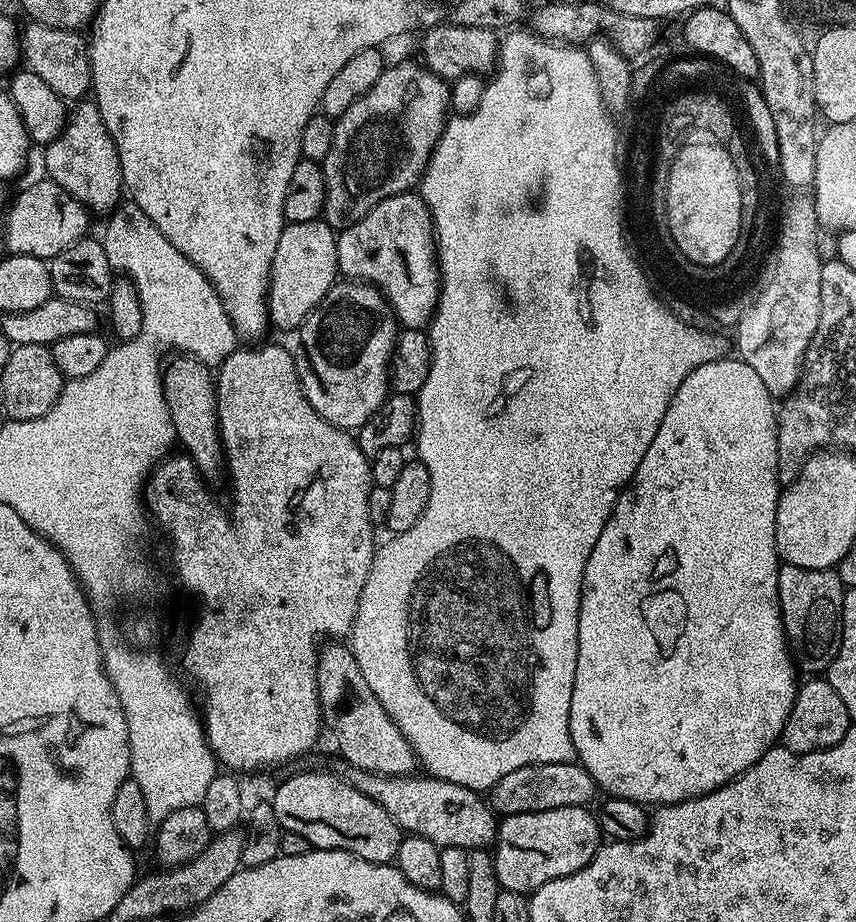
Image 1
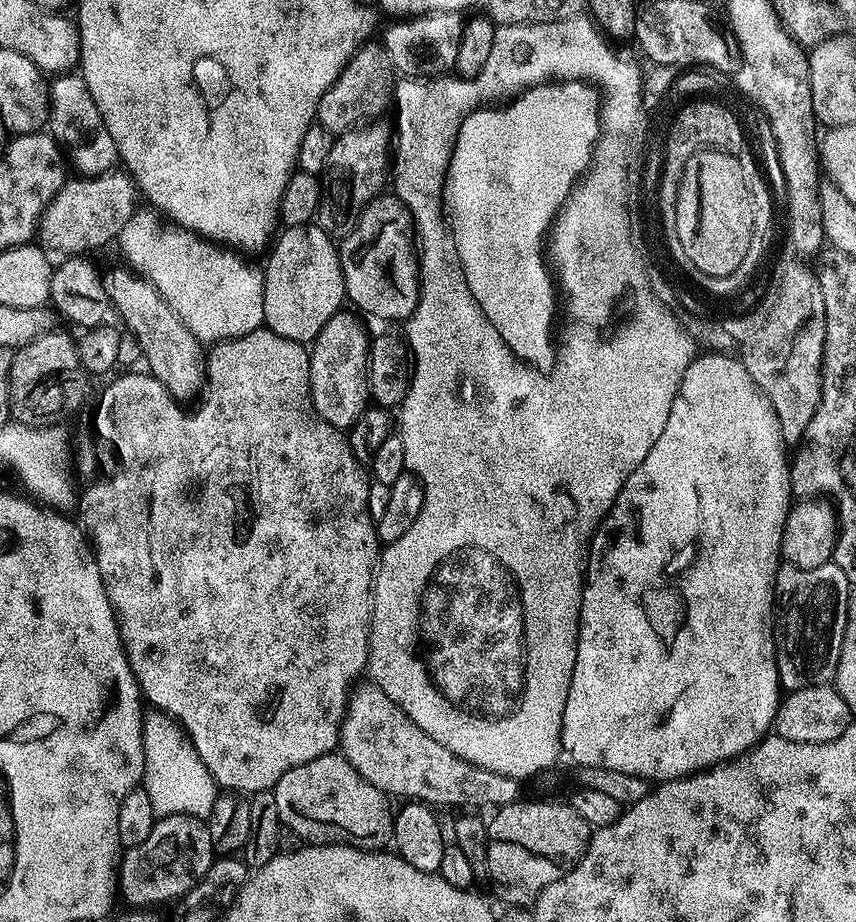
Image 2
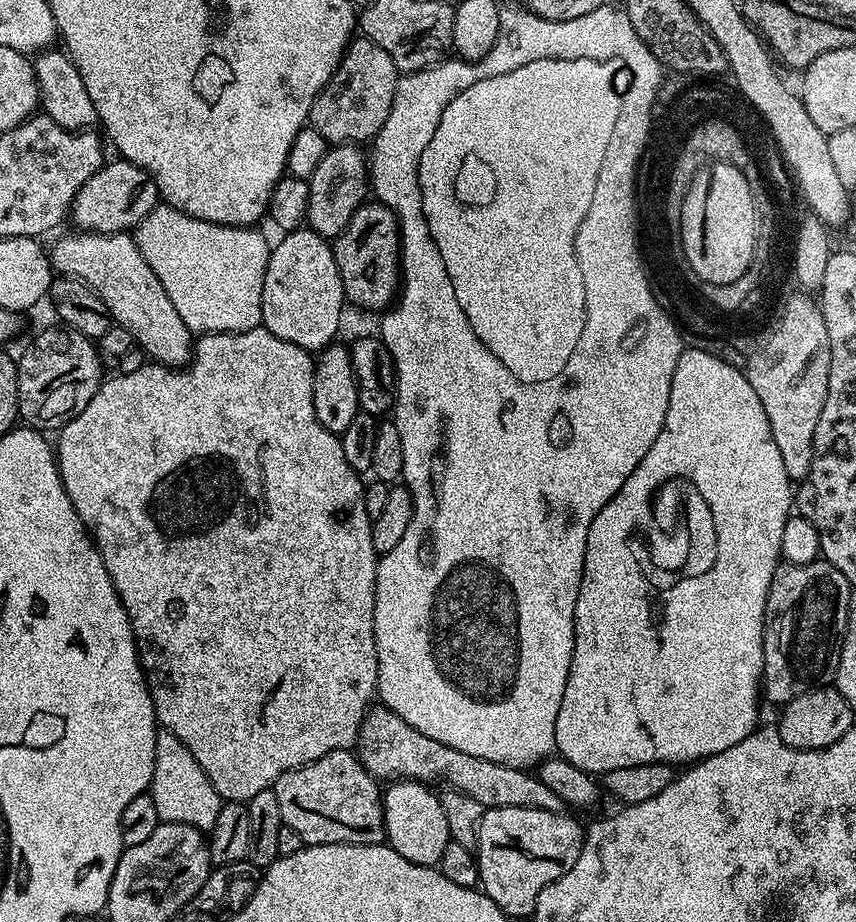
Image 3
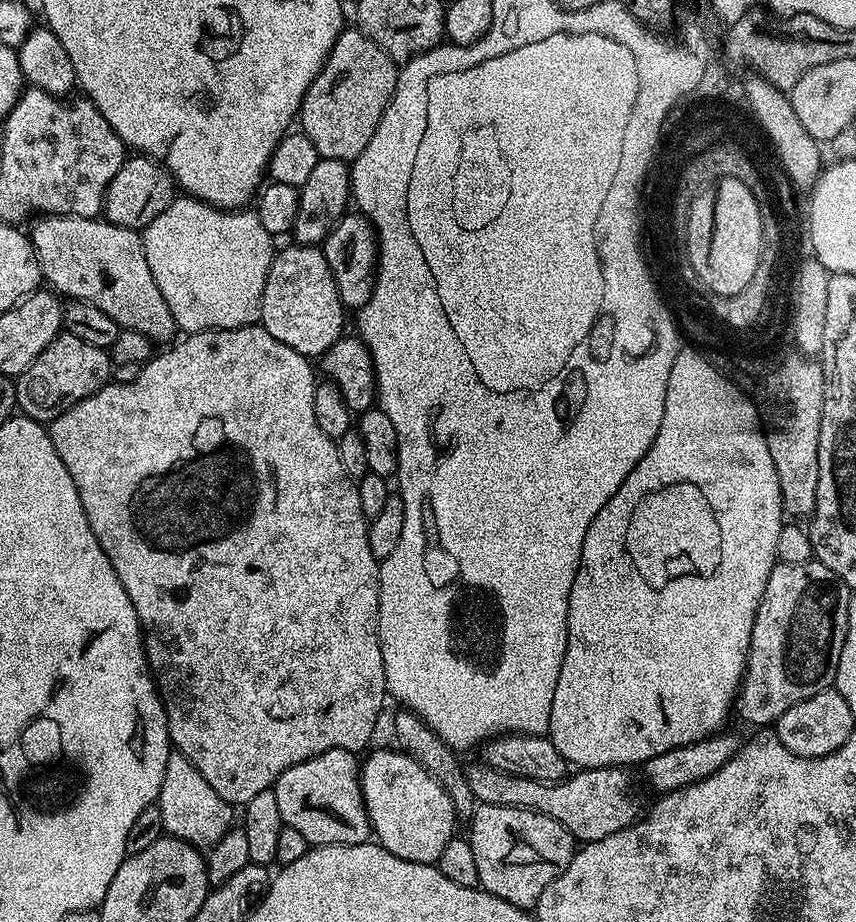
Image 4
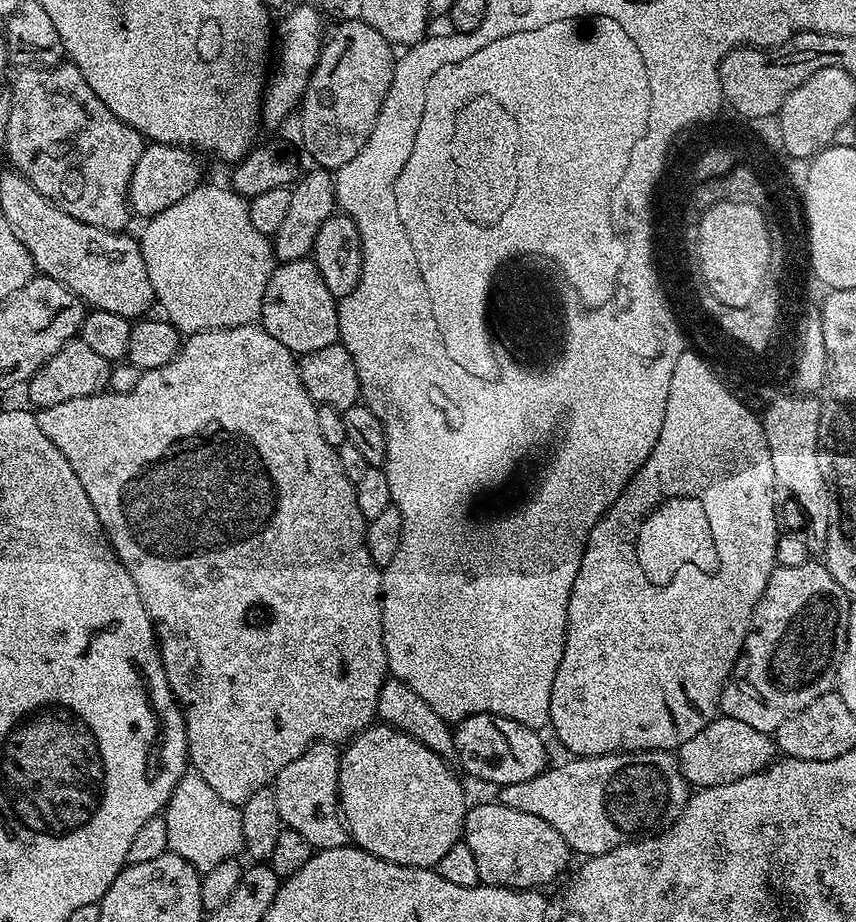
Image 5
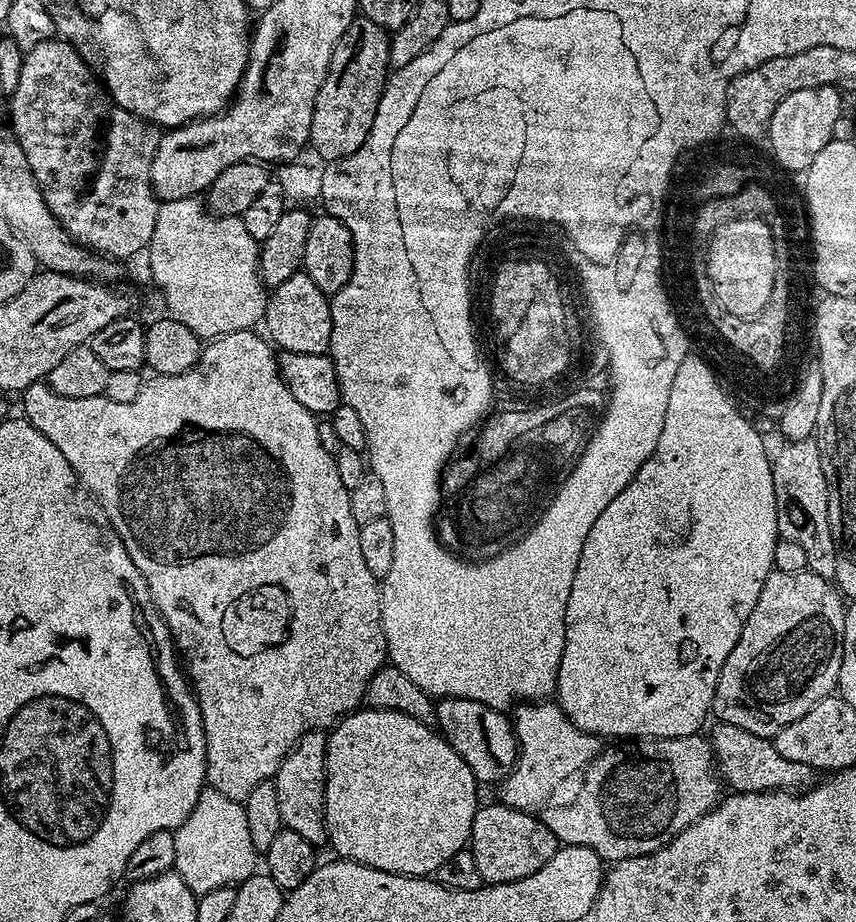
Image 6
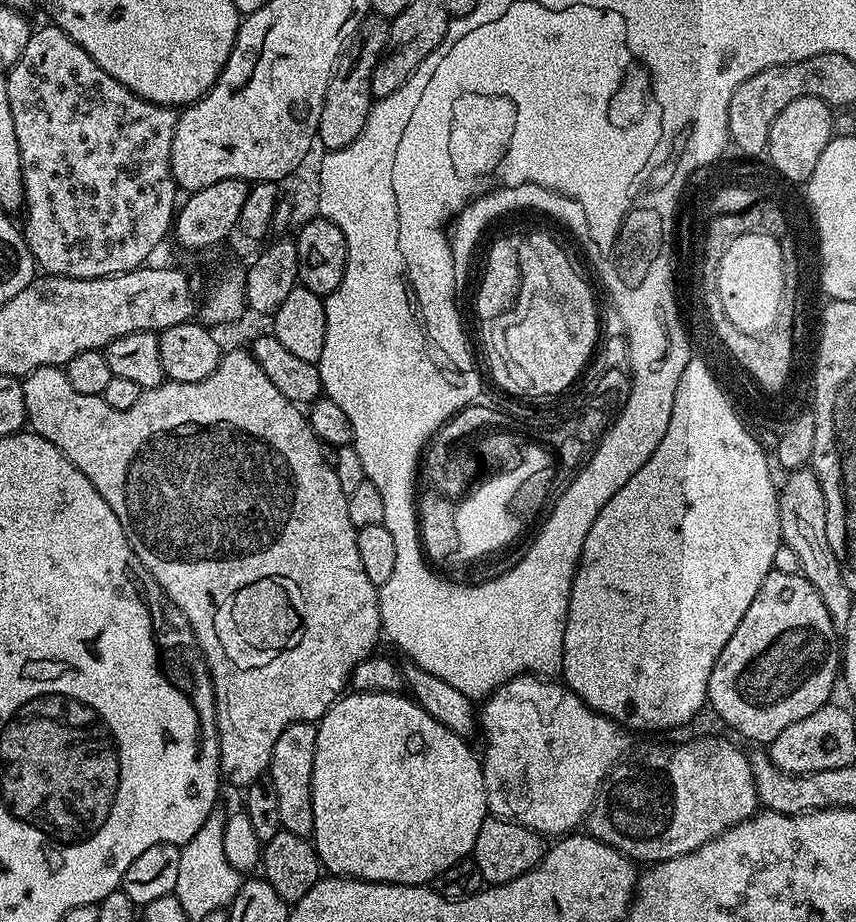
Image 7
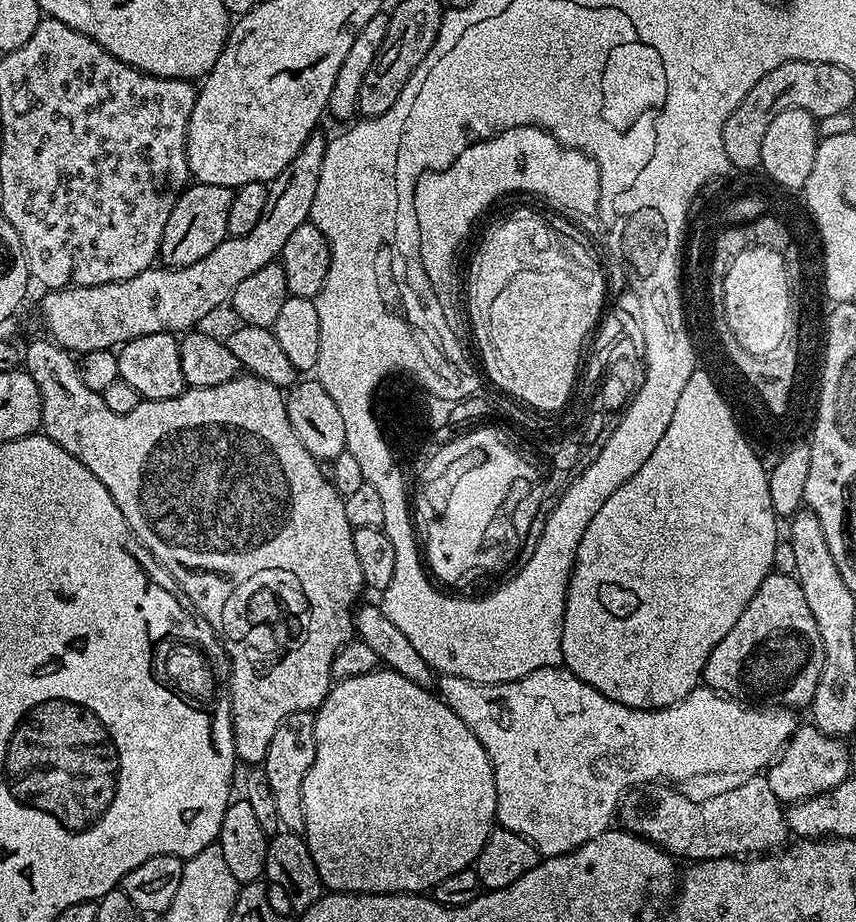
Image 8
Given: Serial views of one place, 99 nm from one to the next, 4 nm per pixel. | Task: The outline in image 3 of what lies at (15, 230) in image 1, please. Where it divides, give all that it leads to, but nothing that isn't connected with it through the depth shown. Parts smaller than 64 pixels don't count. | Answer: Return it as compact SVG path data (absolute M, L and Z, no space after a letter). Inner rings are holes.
M123 158L105 163L78 190L70 209L70 220L81 232L128 232L134 230L154 210L160 200L160 191L143 168Z

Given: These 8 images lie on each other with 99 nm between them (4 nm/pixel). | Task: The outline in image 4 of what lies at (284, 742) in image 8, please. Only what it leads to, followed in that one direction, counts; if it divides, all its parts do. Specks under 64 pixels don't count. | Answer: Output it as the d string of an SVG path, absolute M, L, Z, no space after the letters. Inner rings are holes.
M341 748L326 750L306 762L298 762L298 766L290 766L274 785L278 814L282 814L285 825L298 830L312 846L369 843L374 833L360 789L361 767L357 753Z

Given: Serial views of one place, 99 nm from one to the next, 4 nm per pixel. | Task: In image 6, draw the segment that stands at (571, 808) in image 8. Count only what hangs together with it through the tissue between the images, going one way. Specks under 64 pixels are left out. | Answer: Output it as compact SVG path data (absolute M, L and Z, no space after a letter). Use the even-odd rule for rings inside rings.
M524 702L515 709L516 764L512 771L499 781L499 803L519 812L535 813L560 790L560 784L573 779L584 771L597 754L602 751L601 737L578 730L570 718L555 702Z

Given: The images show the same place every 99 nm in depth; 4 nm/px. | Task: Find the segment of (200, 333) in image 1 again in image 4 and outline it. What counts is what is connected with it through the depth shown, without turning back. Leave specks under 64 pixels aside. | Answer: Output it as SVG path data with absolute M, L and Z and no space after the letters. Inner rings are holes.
M184 194L142 229L142 239L146 266L150 266L150 274L154 274L154 282L158 282L162 298L166 298L166 306L170 306L170 314L174 314L177 329L244 328L259 321L260 299L274 255L274 238L266 226L258 222L255 211L216 208Z

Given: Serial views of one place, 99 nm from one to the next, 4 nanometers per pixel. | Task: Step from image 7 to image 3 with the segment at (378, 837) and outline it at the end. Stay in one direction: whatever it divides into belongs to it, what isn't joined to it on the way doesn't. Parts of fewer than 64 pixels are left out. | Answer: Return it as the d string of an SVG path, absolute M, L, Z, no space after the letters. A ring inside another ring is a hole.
M398 780L383 789L384 835L388 847L393 848L402 858L425 866L439 865L442 850L446 850L448 827L446 810L442 810L439 795L419 780Z

